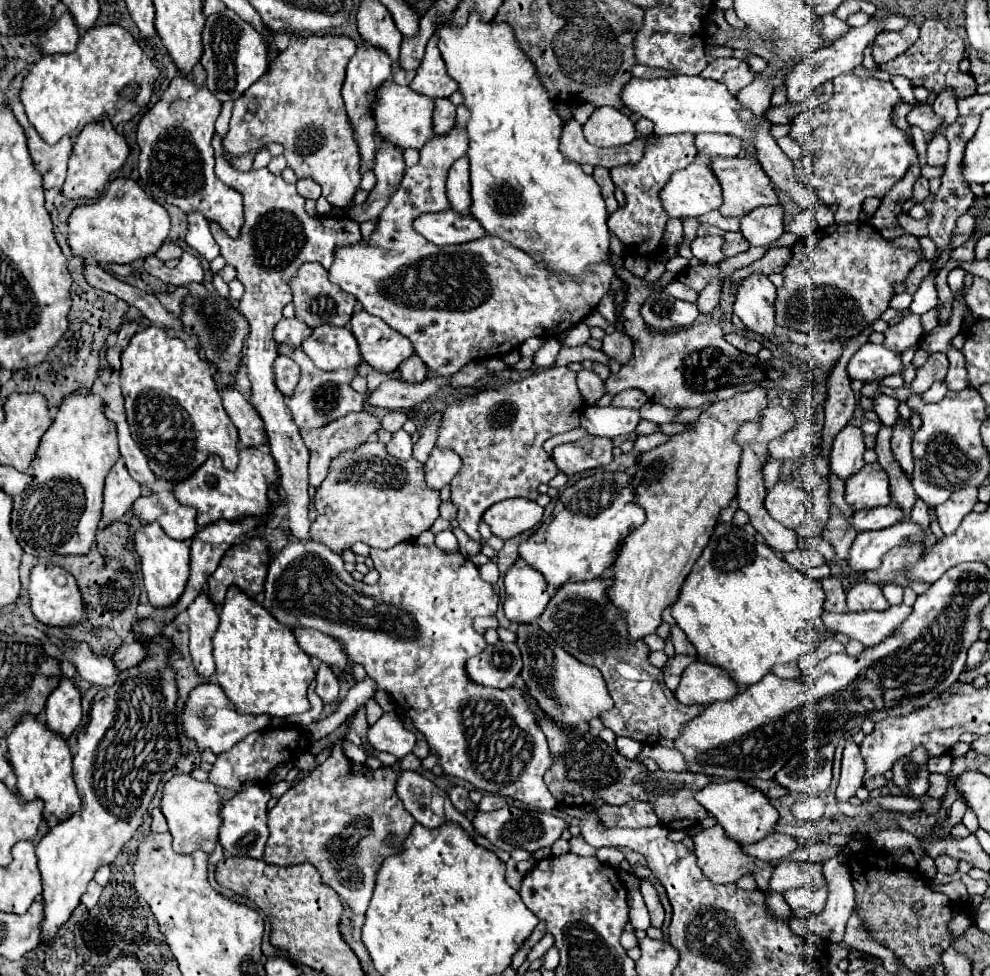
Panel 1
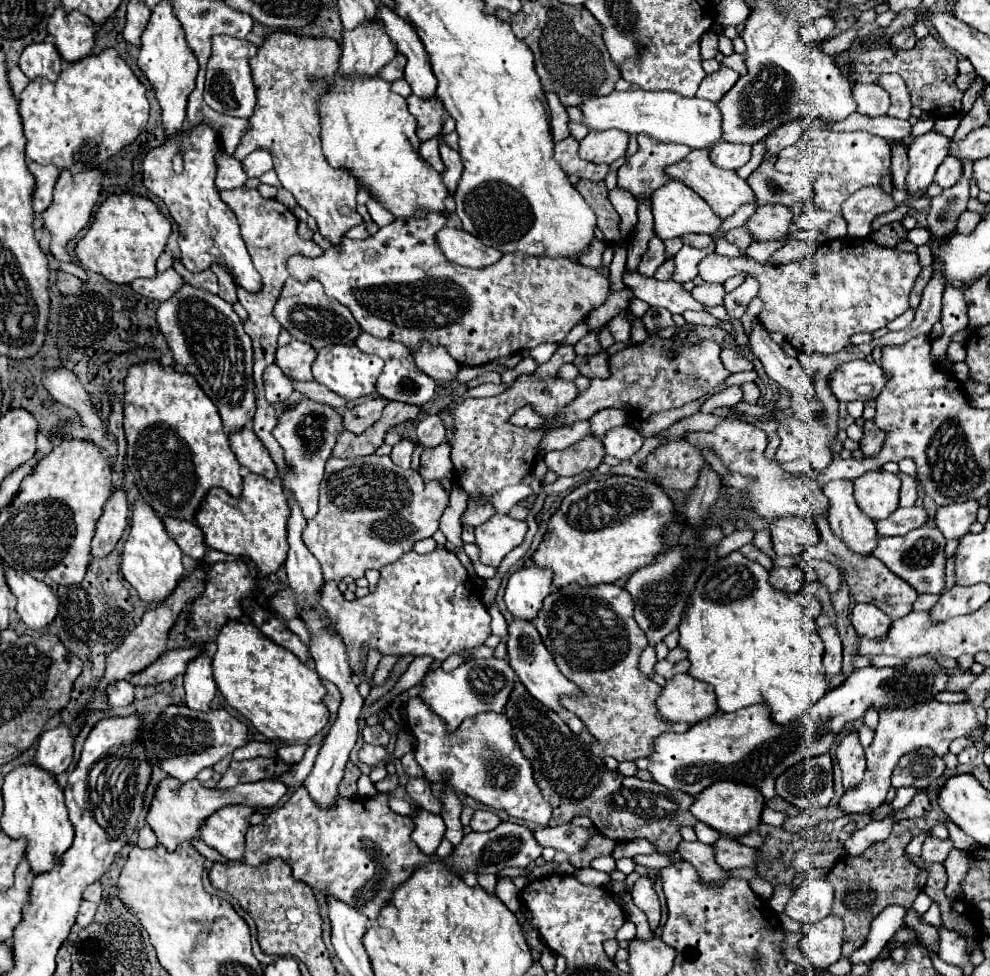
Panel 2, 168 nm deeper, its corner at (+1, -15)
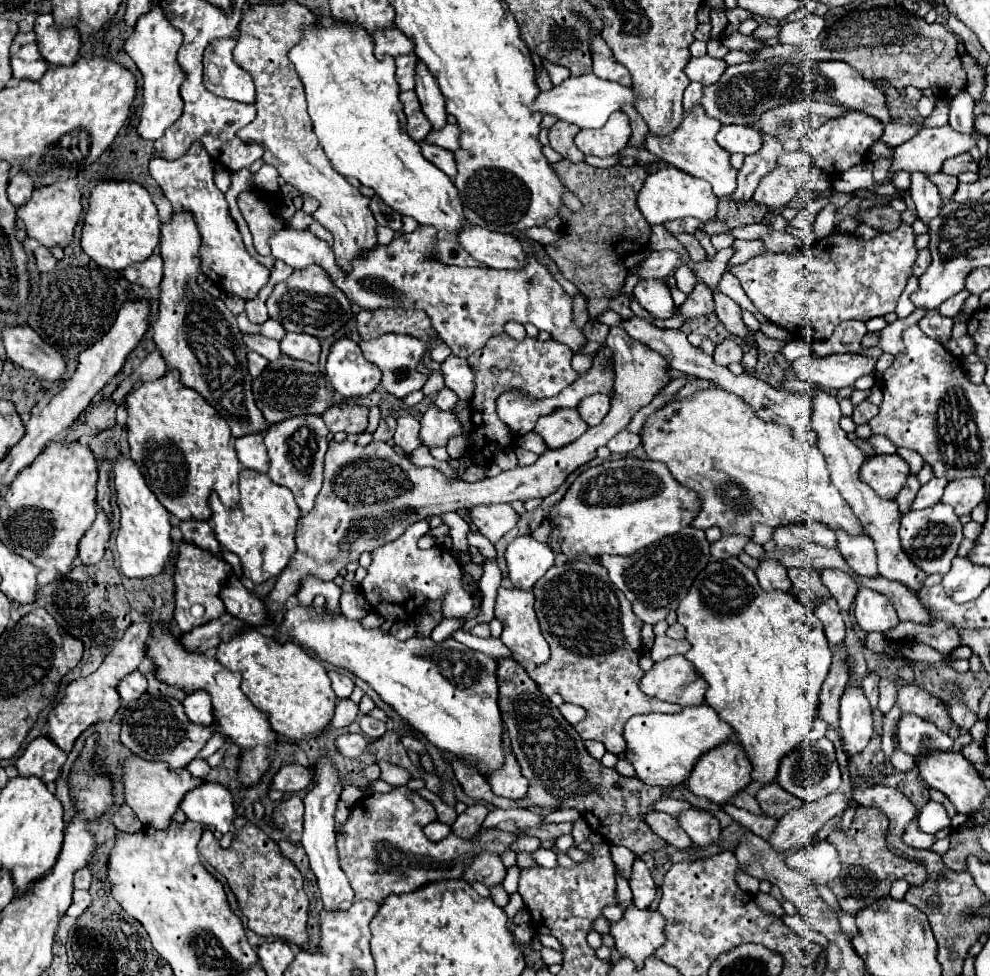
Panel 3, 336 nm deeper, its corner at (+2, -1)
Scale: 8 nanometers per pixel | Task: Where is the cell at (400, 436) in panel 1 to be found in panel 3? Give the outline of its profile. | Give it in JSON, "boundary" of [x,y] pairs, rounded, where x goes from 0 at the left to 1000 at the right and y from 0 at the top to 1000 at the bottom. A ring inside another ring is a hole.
{"boundary":[[[418,426],[402,428],[402,439],[400,439],[400,445],[398,445],[400,457],[410,461],[410,463],[420,461],[422,457],[426,457],[422,443],[424,443],[424,430],[422,428],[418,428]]]}

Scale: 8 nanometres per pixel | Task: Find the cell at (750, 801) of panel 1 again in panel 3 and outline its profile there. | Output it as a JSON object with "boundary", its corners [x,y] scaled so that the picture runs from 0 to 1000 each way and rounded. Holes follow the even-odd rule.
{"boundary":[[[731,760],[719,768],[715,768],[713,773],[709,773],[709,777],[705,777],[705,781],[701,783],[701,787],[693,799],[693,805],[703,816],[715,818],[723,824],[731,824],[743,811],[752,809],[758,803],[758,791],[760,791],[760,783],[758,783],[756,775],[752,773],[749,764],[745,760]]]}

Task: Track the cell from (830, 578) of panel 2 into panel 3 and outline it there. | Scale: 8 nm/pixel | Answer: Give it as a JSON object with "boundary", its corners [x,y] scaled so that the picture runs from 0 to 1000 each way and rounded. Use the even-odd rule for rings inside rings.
{"boundary":[[[834,582],[830,584],[830,596],[832,600],[838,605],[838,609],[844,613],[848,625],[859,625],[861,617],[865,613],[867,607],[867,598],[863,596],[863,592],[857,586],[844,584],[844,582]]]}

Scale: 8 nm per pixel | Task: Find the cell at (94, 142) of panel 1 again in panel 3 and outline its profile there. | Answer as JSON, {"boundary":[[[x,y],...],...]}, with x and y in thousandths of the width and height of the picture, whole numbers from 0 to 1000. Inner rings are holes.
{"boundary":[[[69,182],[69,186],[57,186],[55,191],[42,191],[34,195],[30,207],[18,213],[16,223],[24,227],[24,236],[28,244],[38,246],[46,254],[55,254],[55,252],[67,254],[73,248],[73,240],[79,230],[81,217],[83,217],[83,209],[81,209],[79,184]]]}

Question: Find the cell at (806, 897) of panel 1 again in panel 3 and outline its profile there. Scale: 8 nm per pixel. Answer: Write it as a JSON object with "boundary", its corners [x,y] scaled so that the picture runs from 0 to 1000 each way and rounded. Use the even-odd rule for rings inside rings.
{"boundary":[[[828,861],[816,869],[806,871],[794,879],[794,885],[810,893],[818,904],[836,906],[848,893],[848,881],[844,869],[836,861]]]}

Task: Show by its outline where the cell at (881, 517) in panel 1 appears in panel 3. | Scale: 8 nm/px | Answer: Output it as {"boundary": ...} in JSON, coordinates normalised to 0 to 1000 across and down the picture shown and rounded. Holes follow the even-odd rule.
{"boundary":[[[941,490],[939,494],[935,494],[929,502],[927,502],[927,508],[921,516],[921,523],[931,523],[931,520],[939,520],[943,516],[949,514],[952,510],[952,504],[956,500],[958,492],[956,490]]]}

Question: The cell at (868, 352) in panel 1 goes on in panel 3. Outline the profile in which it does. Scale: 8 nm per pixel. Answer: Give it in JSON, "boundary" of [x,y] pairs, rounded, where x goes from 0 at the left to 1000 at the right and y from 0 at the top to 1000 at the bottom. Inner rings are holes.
{"boundary":[[[816,363],[798,371],[810,389],[830,398],[861,395],[865,387],[883,381],[883,373],[885,369],[875,363],[840,363],[832,367]]]}

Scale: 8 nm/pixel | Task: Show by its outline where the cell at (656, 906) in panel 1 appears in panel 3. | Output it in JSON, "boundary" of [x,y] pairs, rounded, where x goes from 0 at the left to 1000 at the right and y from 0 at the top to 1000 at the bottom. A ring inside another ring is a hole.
{"boundary":[[[642,879],[640,885],[638,885],[638,902],[636,902],[636,910],[638,910],[638,924],[644,928],[644,930],[655,930],[657,924],[661,922],[663,918],[663,906],[657,898],[657,891],[655,887]]]}

